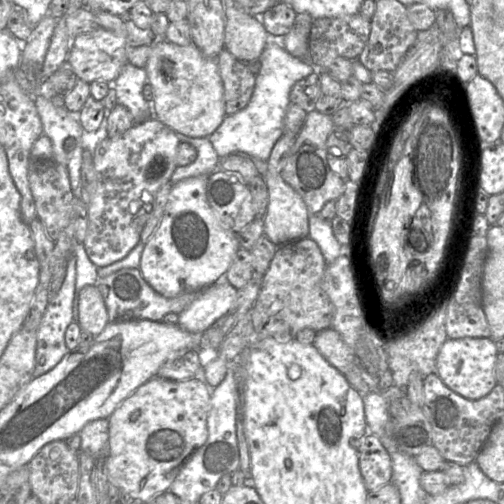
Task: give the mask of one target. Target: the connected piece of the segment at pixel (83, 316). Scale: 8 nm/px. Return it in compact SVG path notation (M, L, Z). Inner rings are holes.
M97 285L82 288L79 296L79 318L81 329L99 335L109 323L107 307Z

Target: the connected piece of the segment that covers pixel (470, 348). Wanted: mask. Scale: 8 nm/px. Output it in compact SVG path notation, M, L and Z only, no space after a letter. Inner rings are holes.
M447 338L437 354L435 373L451 391L461 397L469 400L481 399L497 384L494 376L497 354L495 341L491 338Z

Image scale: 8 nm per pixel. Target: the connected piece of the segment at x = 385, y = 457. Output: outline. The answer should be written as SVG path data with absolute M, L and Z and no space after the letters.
M371 433L360 442L359 468L367 491L375 491L392 480L391 457Z

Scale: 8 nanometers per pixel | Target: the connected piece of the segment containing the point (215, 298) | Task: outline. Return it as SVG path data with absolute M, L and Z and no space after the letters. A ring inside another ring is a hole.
M225 277L202 290L197 298L178 314L178 325L191 333L203 333L226 315L237 298L237 289Z

